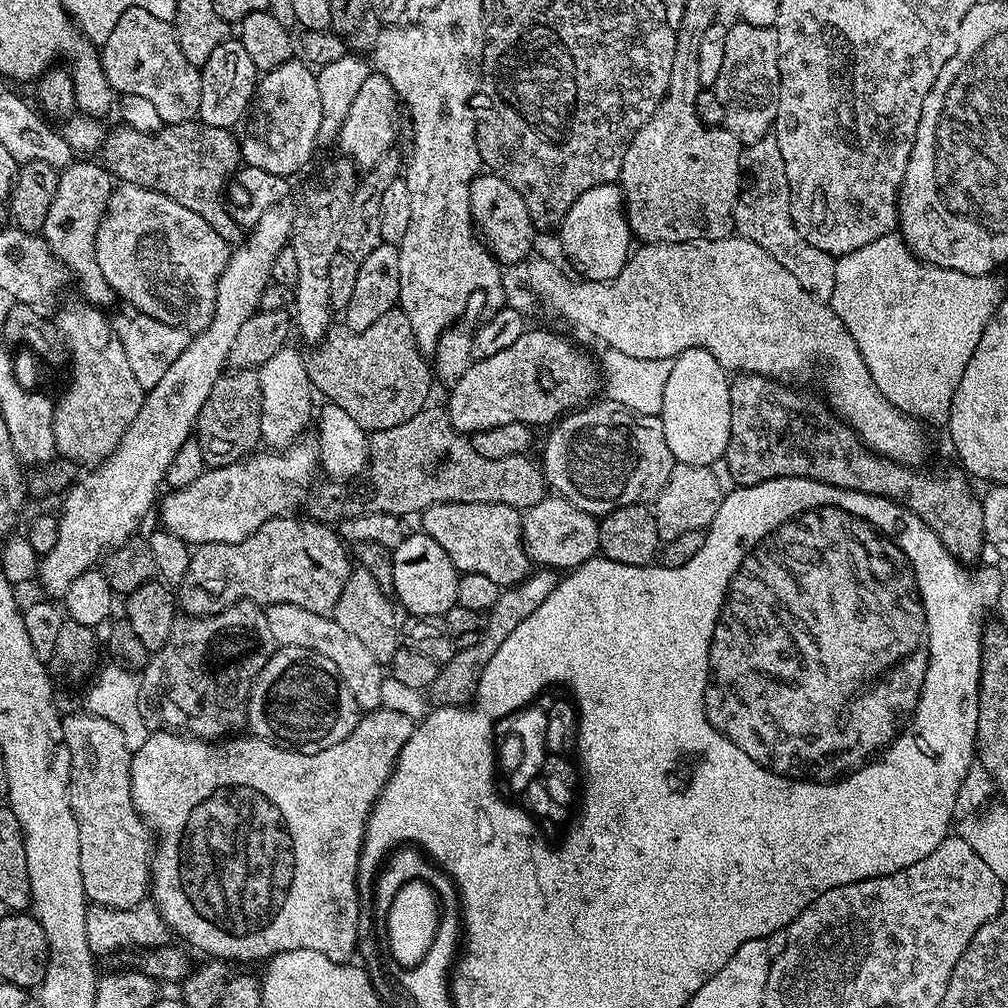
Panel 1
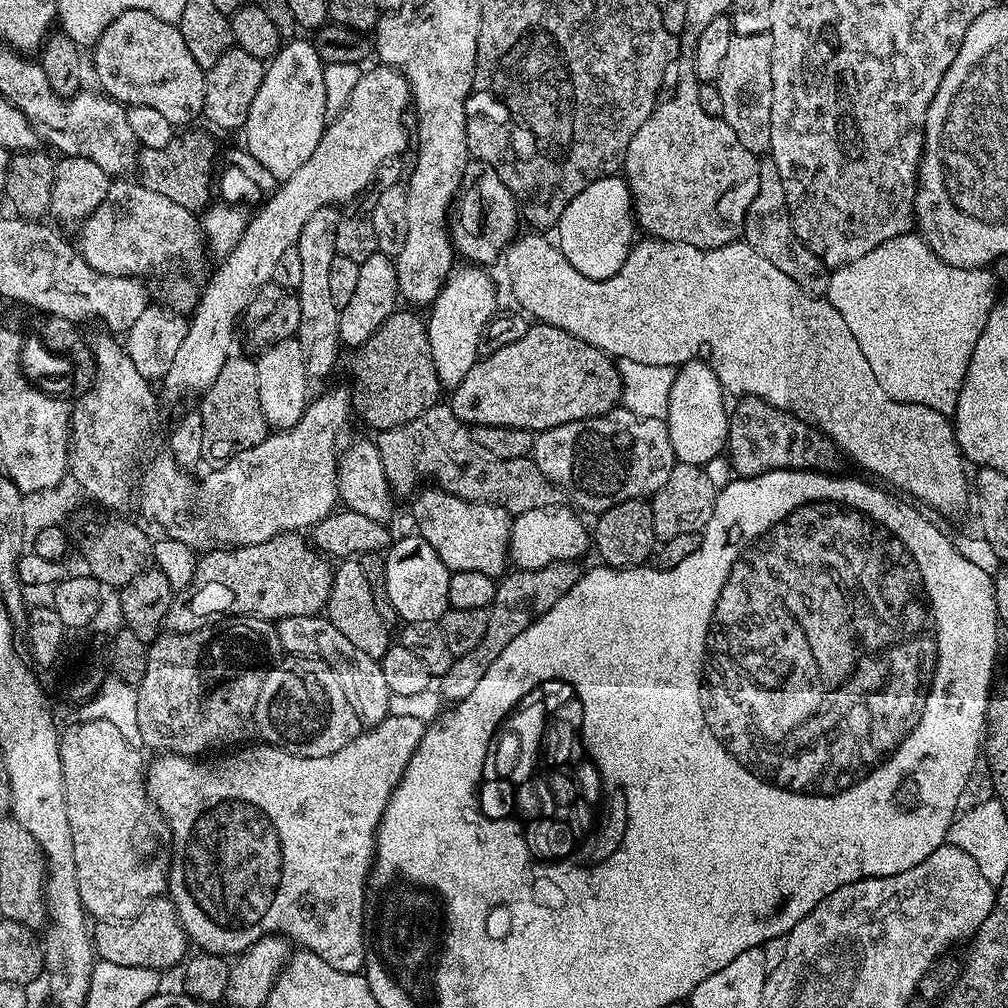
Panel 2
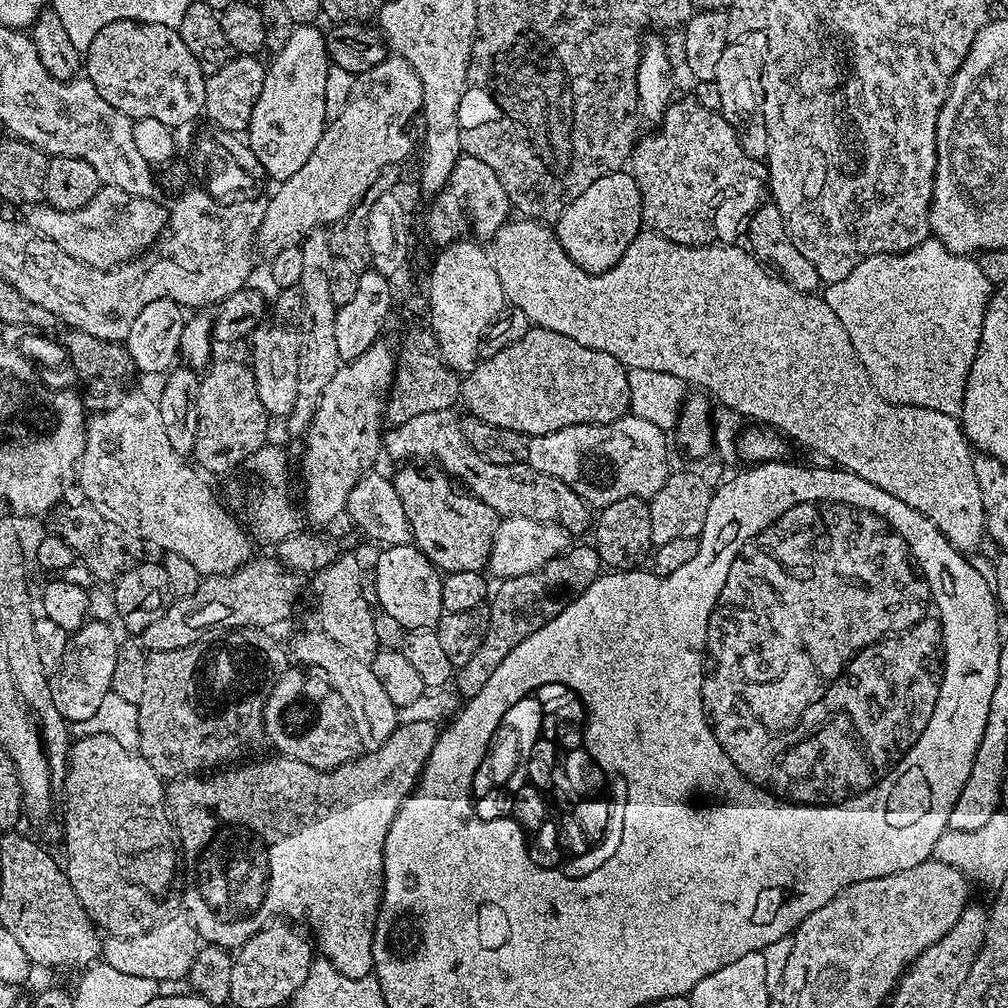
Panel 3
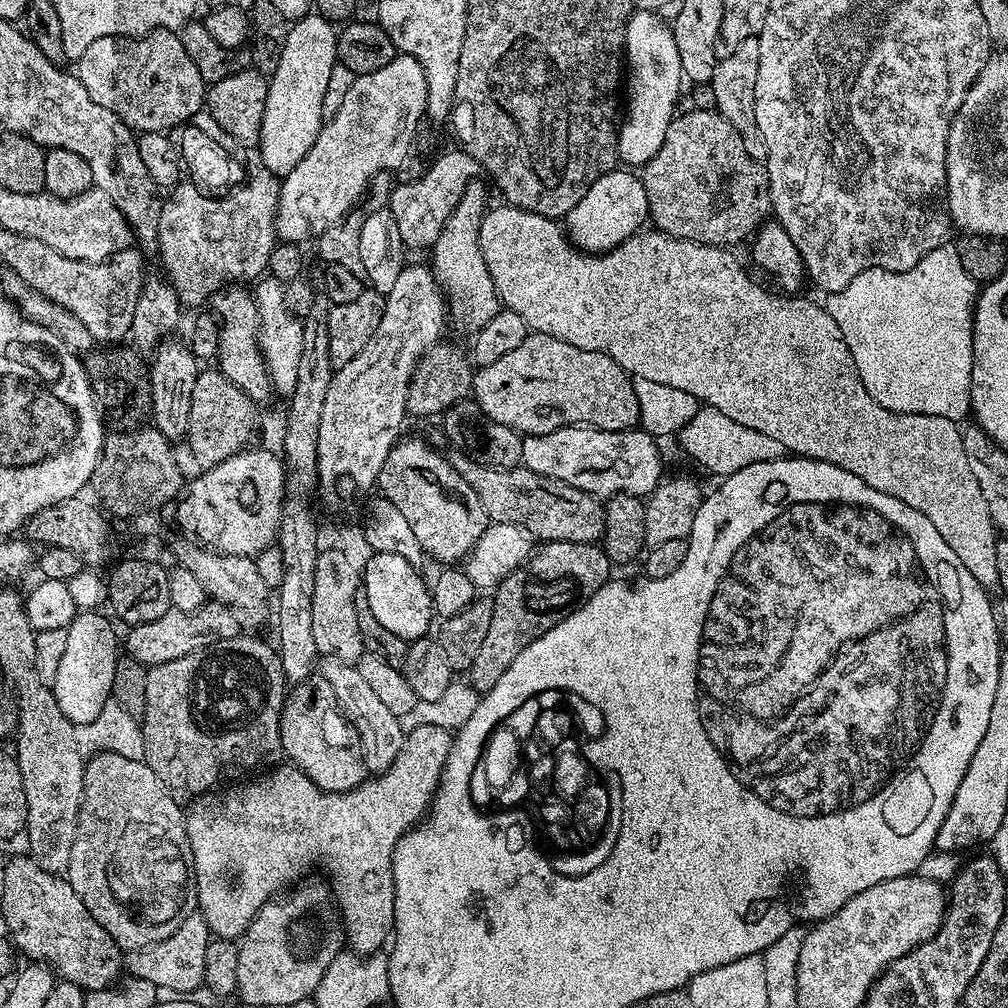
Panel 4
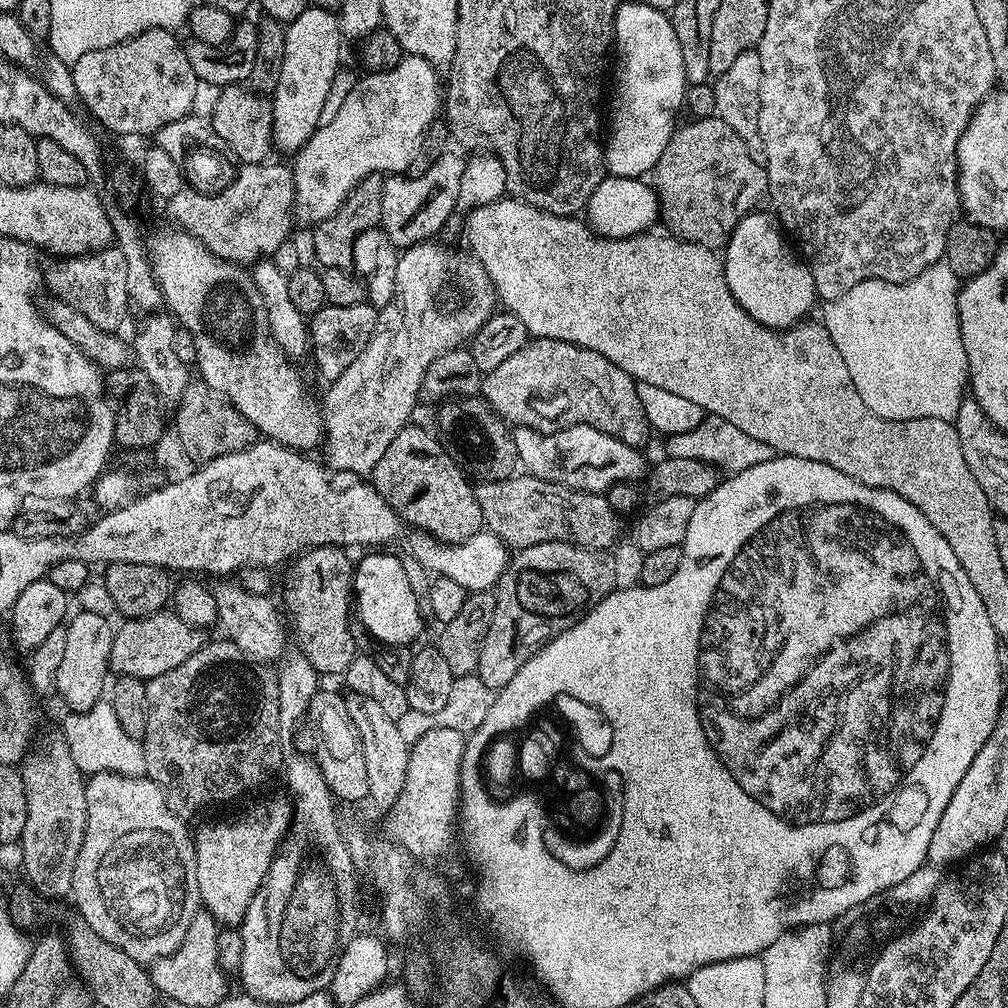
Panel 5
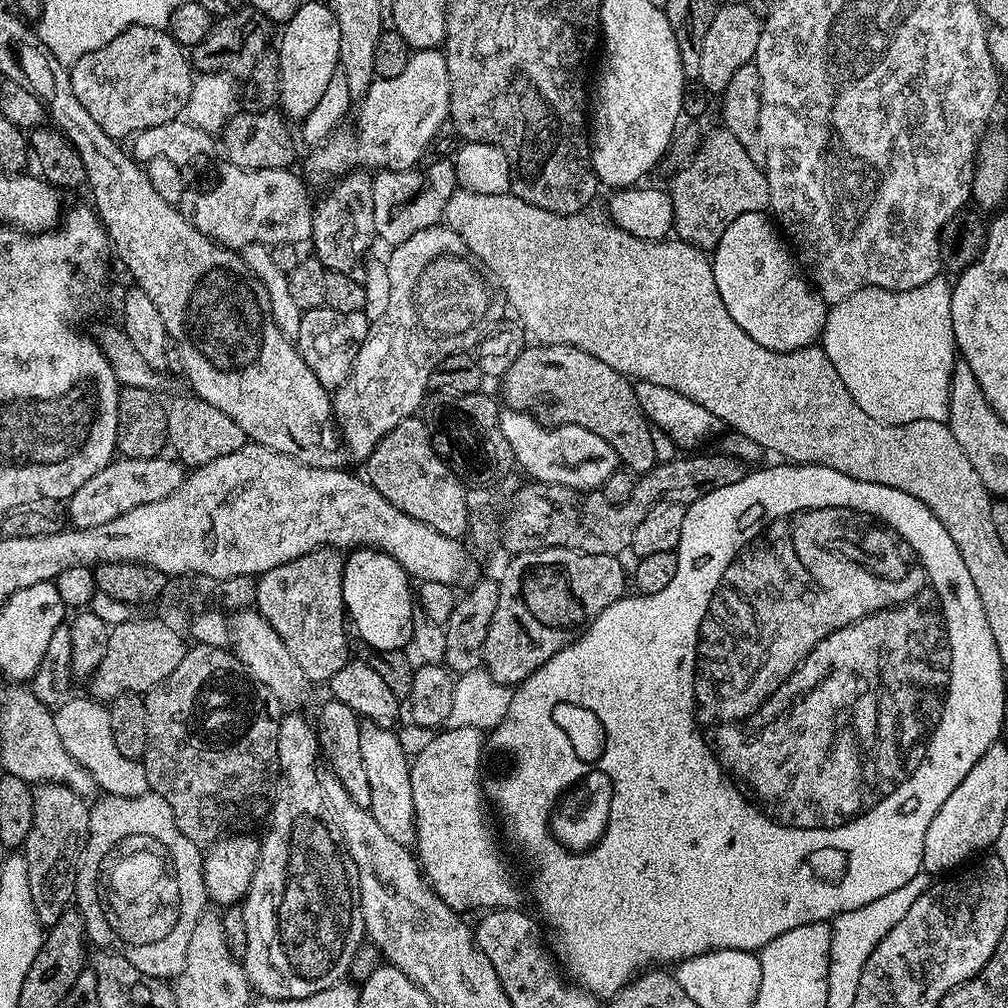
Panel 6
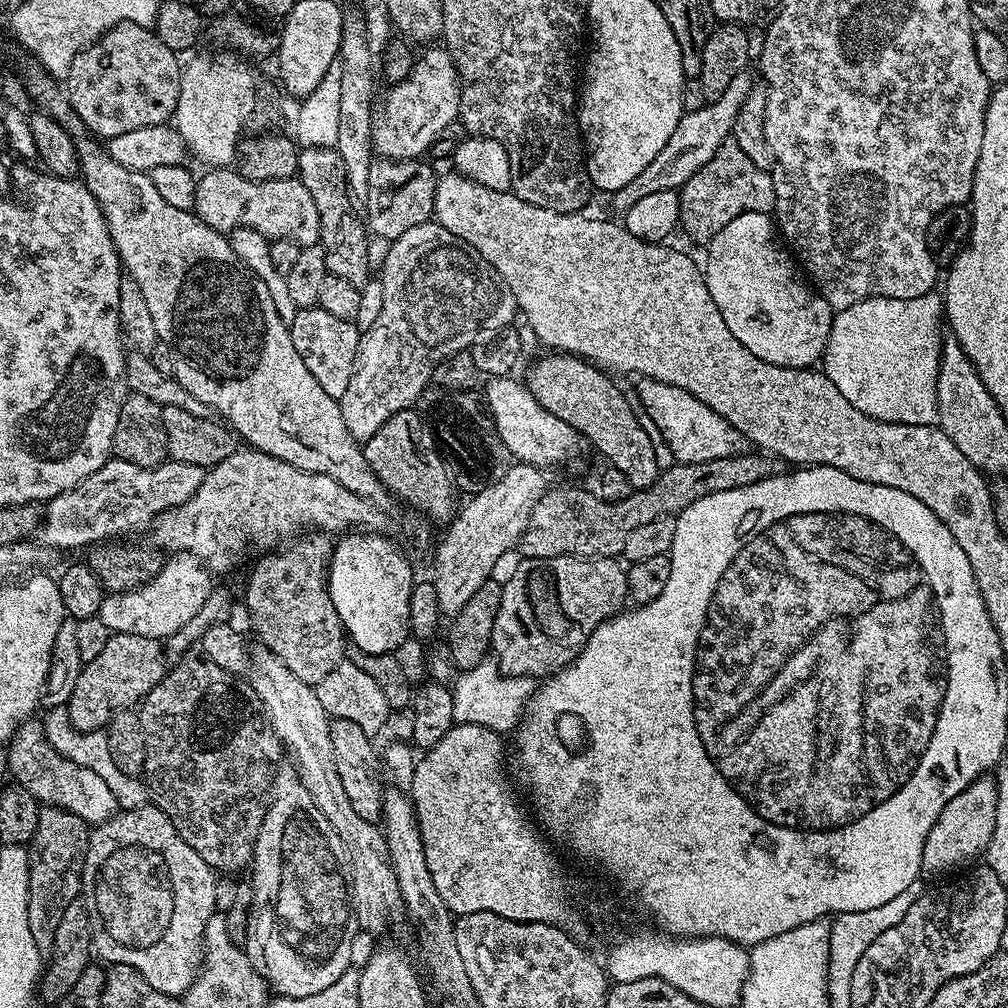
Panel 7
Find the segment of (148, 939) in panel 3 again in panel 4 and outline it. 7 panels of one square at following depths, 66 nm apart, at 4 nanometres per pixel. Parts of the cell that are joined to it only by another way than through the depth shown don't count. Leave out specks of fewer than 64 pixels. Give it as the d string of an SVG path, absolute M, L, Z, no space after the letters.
M199 914L185 915L180 922L180 928L174 934L170 934L170 938L166 938L157 944L151 944L148 948L137 948L129 951L126 956L127 971L132 971L131 975L137 980L145 980L153 984L158 990L166 991L168 994L192 994L196 987L204 984L204 971L206 970L206 950L210 933L208 931L208 923L205 922L203 916Z

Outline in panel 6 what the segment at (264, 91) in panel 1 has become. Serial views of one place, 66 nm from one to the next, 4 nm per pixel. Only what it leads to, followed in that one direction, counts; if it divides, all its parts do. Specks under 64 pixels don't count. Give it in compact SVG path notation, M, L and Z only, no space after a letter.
M301 3L300 8L283 25L278 36L278 51L280 53L280 103L283 115L292 122L303 122L318 106L326 85L338 70L338 18L332 13L331 7L324 4Z

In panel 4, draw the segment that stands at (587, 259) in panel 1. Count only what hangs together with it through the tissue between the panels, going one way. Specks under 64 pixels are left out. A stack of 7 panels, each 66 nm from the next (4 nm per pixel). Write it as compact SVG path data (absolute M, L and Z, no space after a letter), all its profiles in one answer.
M613 170L599 176L590 186L590 190L582 194L574 210L568 212L566 235L585 254L611 252L619 244L626 242L626 238L641 231L649 219L648 199L643 179L637 173L636 176L632 173L635 171L620 171Z

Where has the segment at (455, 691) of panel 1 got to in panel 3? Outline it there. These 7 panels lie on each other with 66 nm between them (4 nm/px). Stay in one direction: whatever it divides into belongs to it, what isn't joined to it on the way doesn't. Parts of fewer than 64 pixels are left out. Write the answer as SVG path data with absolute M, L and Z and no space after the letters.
M591 543L569 546L564 552L550 558L544 566L530 574L521 574L509 580L500 580L500 589L490 596L490 626L486 630L486 638L482 638L482 646L478 646L478 654L466 662L466 666L458 669L454 676L454 688L461 697L471 698L486 686L490 674L498 670L498 662L518 646L534 630L542 630L546 622L553 620L578 594L586 590L601 575L602 565L595 547Z

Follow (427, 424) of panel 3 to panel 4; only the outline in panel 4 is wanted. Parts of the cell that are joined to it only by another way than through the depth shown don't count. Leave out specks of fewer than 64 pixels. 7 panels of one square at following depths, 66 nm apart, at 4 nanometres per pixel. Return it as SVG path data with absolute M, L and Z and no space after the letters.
M471 455L455 457L457 470L470 482L486 510L489 521L516 524L532 538L547 542L582 542L595 544L604 534L604 504L589 492L578 490L566 482L534 474L529 468L486 468Z

